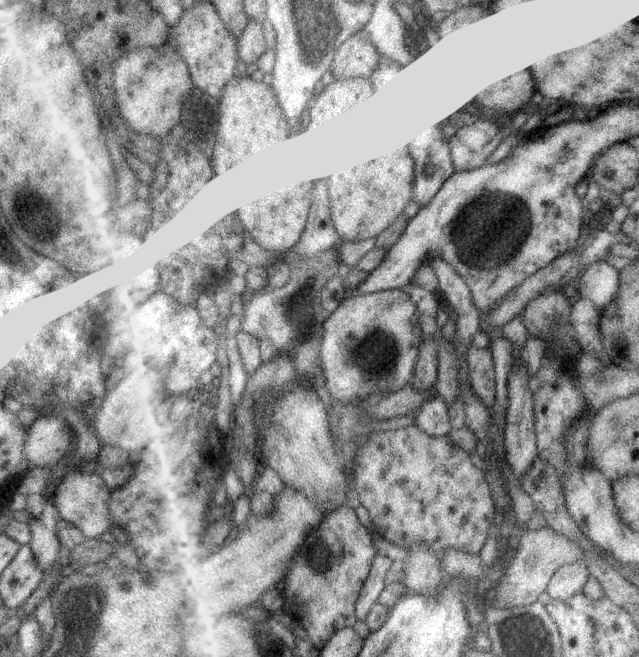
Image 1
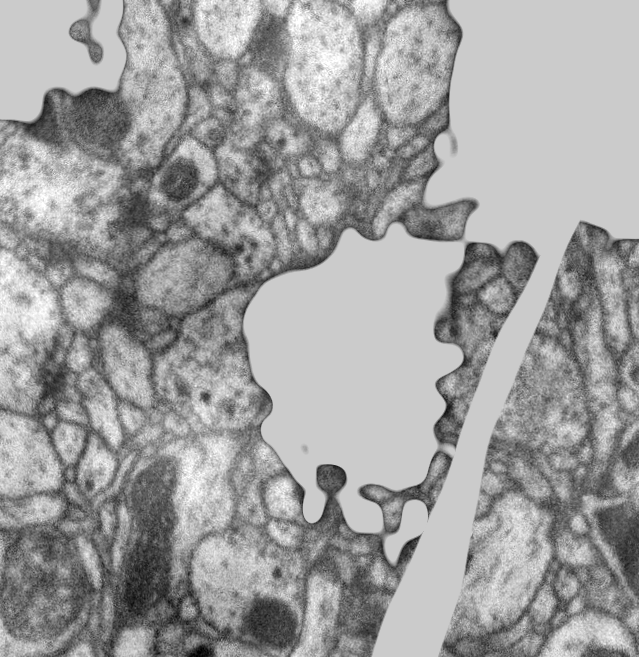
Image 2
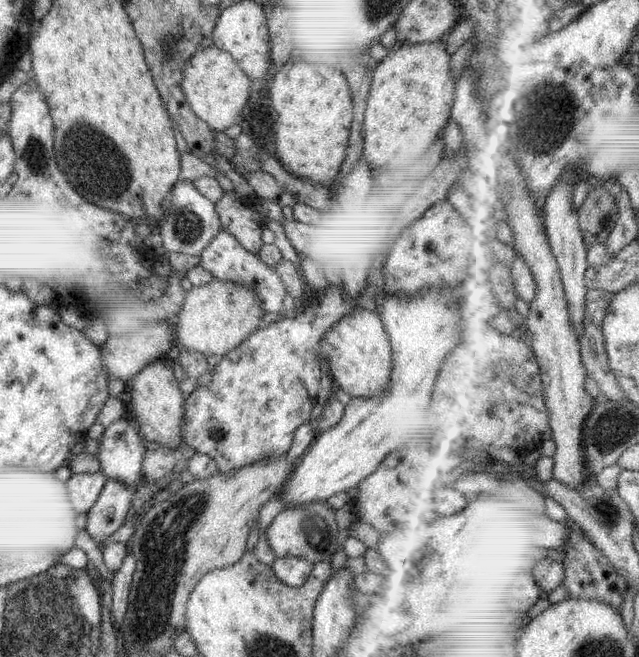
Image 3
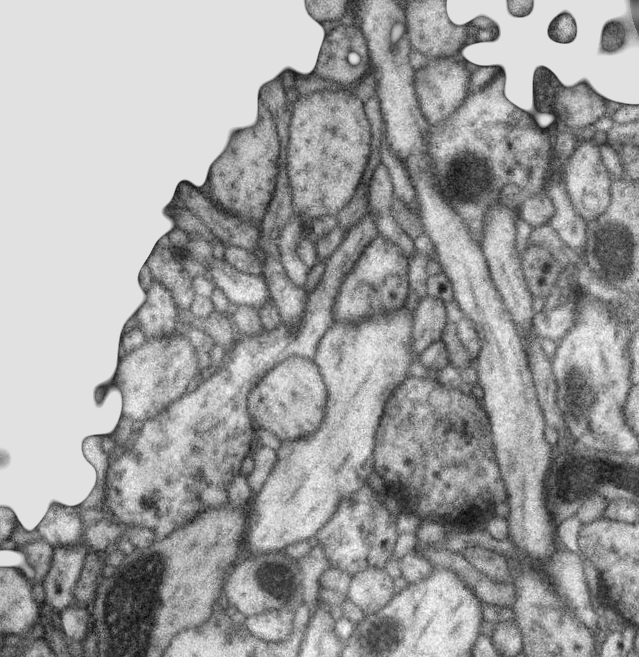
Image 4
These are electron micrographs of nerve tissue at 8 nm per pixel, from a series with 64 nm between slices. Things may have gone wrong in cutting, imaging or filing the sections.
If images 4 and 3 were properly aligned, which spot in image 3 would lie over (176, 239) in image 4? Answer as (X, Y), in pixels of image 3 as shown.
(244, 193)

